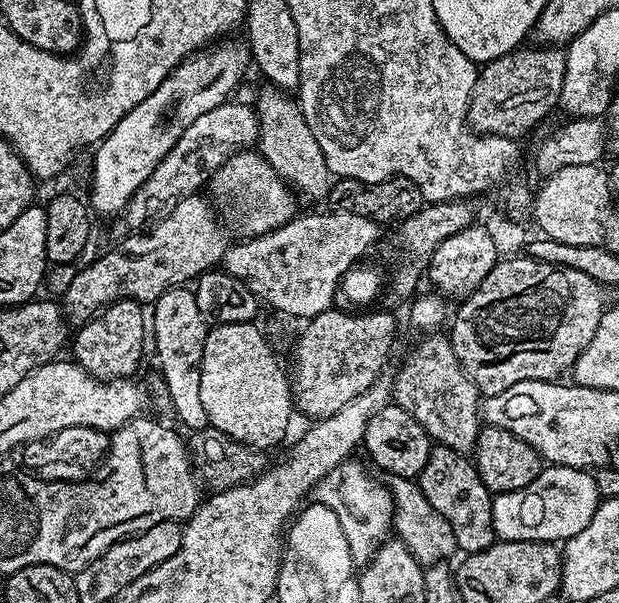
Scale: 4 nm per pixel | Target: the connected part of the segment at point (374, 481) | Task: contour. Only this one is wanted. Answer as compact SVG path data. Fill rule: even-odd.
M341 462L328 476L324 476L314 487L312 494L317 501L338 512L340 524L348 536L348 548L354 557L355 567L361 568L372 560L383 542L391 537L394 525L394 498L389 485L370 475L371 467L362 462Z

